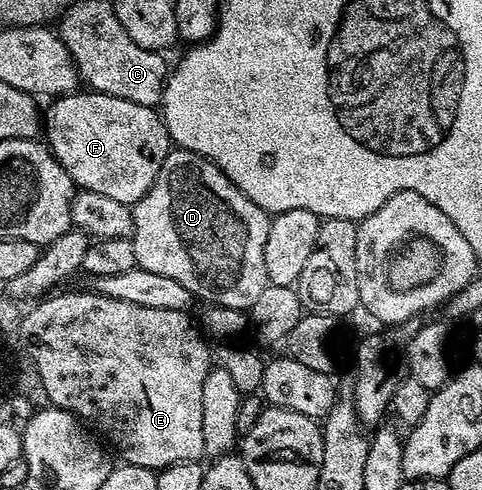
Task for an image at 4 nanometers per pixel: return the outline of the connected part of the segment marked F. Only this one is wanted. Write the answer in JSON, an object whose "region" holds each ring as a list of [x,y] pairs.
{"region":[[[76,90],[69,96],[60,96],[54,101],[55,104],[51,109],[45,112],[45,137],[46,143],[49,145],[51,153],[61,162],[61,166],[65,166],[65,170],[71,175],[71,180],[84,192],[96,192],[97,194],[105,194],[105,198],[113,198],[122,204],[134,206],[142,196],[153,186],[153,182],[157,178],[157,174],[161,170],[161,166],[165,162],[168,152],[172,151],[171,135],[167,132],[167,127],[163,124],[162,115],[156,109],[149,106],[137,106],[137,102],[125,102],[125,98],[113,98],[104,92],[92,92],[90,90]]]}

